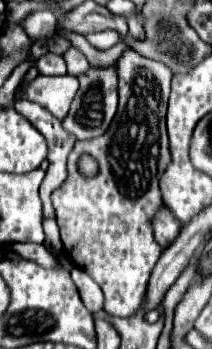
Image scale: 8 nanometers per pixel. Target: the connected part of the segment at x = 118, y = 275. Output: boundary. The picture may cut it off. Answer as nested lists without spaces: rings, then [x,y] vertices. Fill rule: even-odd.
[[[126,50],[118,62],[120,104],[110,128],[92,140],[78,142],[68,156],[68,178],[52,192],[52,206],[60,226],[66,256],[88,272],[104,292],[104,312],[116,318],[132,318],[144,308],[148,280],[162,256],[152,232],[152,220],[162,208],[160,176],[170,164],[166,104],[172,70],[166,64]],[[82,154],[98,162],[96,176],[84,176],[78,168]]]

